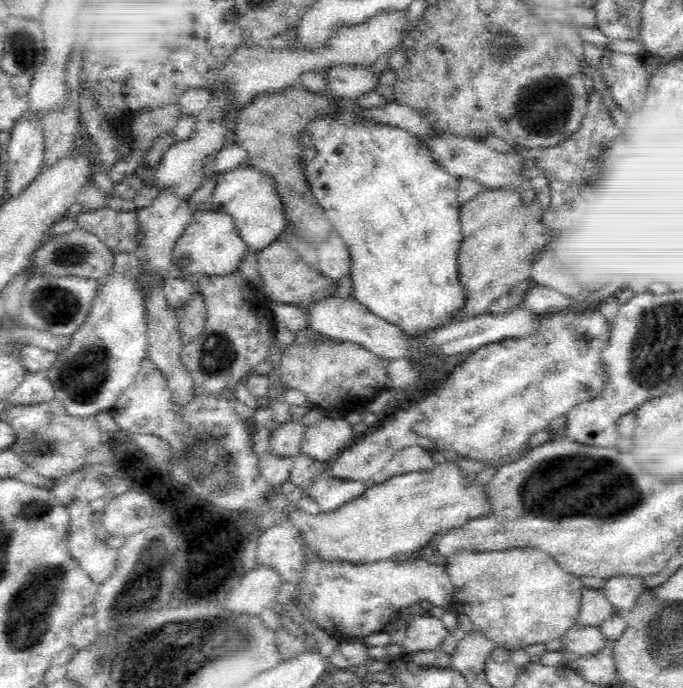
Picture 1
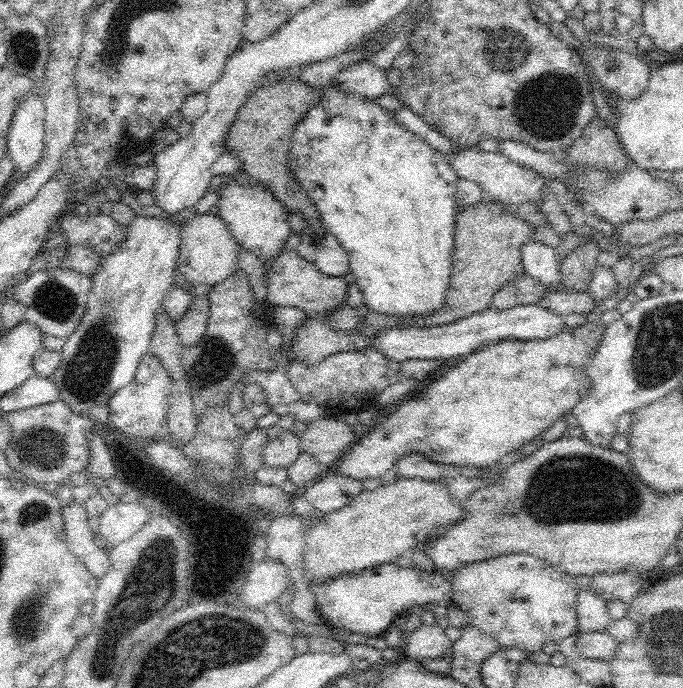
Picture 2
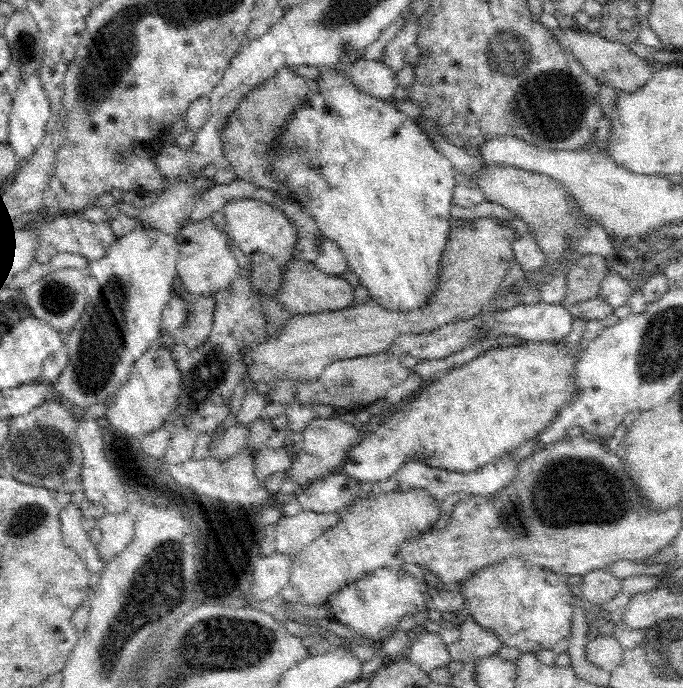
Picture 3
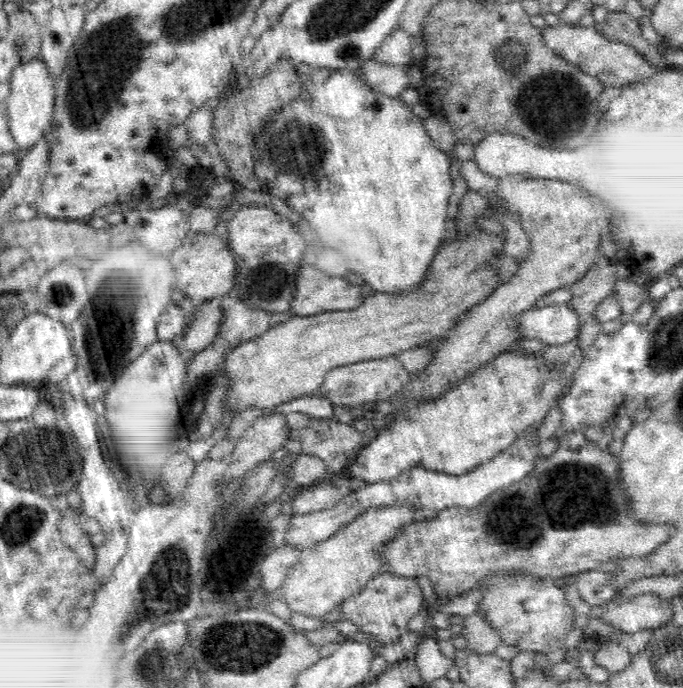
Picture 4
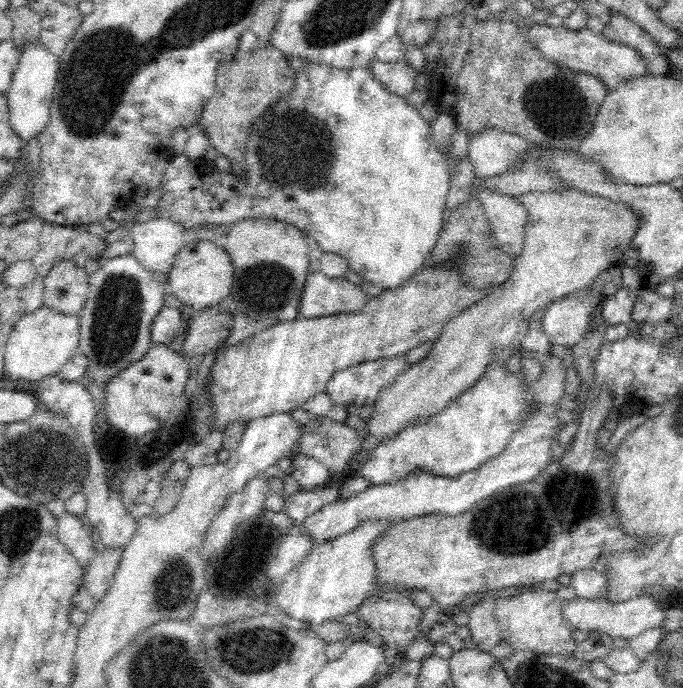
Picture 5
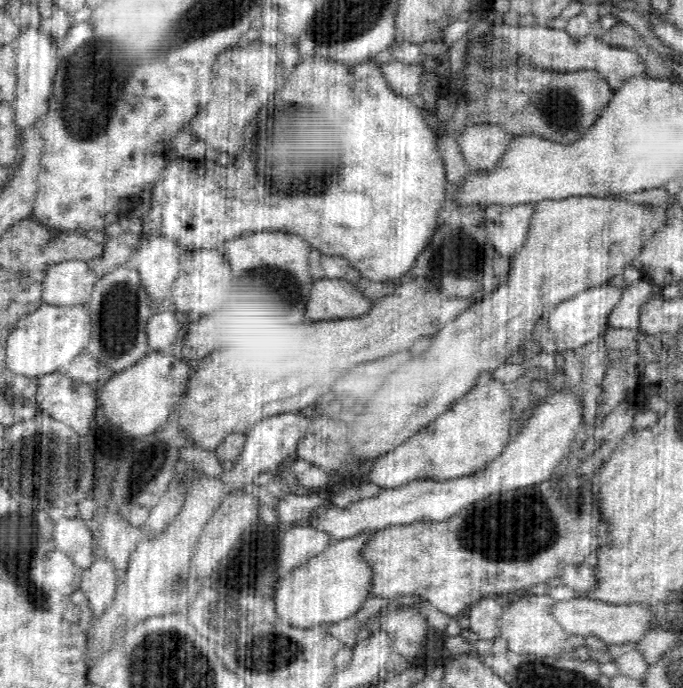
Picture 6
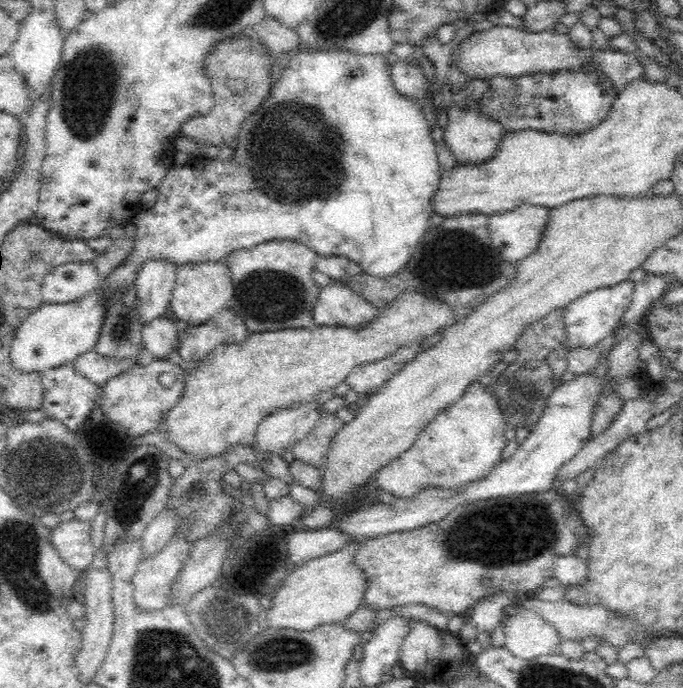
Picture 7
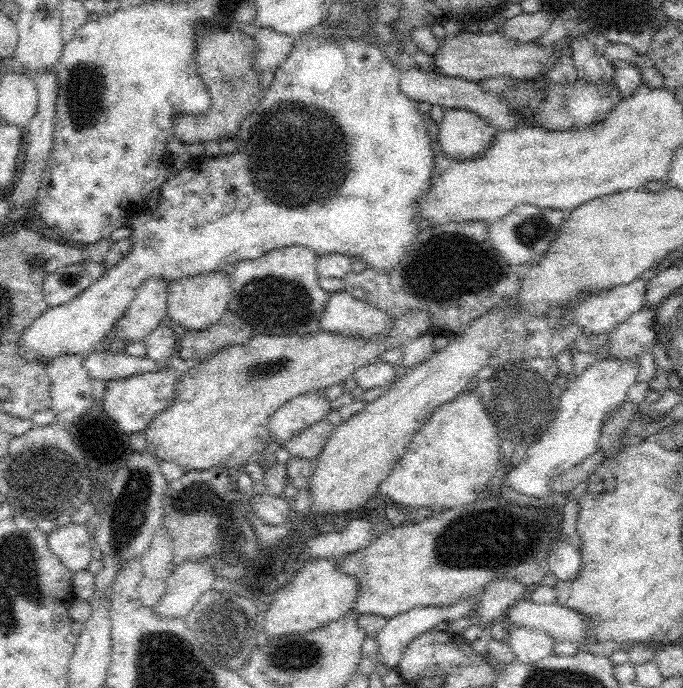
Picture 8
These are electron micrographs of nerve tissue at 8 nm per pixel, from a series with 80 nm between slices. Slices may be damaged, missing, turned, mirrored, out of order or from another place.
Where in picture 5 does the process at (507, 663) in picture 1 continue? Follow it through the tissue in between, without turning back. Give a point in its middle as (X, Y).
(485, 680)

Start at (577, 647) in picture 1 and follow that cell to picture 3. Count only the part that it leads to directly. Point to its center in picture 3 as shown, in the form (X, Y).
(606, 653)

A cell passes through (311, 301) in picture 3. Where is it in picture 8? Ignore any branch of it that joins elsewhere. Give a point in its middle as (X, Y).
(342, 313)

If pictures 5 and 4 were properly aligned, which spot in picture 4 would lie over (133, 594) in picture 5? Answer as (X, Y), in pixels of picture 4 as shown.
(133, 594)

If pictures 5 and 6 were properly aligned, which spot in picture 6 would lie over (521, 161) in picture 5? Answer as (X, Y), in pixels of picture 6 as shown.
(521, 161)

